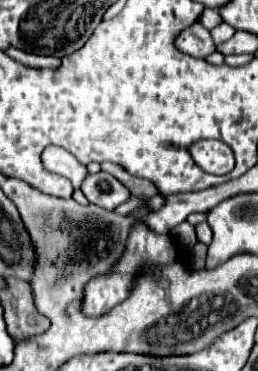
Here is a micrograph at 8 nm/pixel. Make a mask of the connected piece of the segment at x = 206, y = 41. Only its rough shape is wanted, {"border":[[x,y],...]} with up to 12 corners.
{"border":[[195,22],[177,38],[177,48],[205,60],[215,52],[211,34]]}

